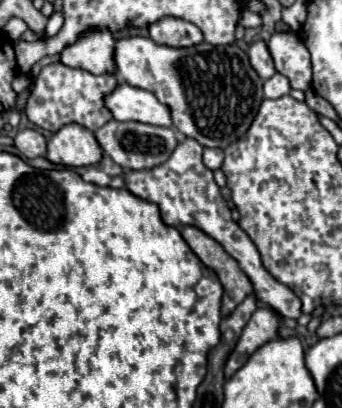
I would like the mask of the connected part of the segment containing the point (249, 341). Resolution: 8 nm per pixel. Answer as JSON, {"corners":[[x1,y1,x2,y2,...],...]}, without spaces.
{"corners":[[256,309,256,313,246,323,236,347,232,349,226,361,226,367,224,367,226,379,232,377,258,347,276,339,276,335,278,335,278,321,274,313,270,309]]}

